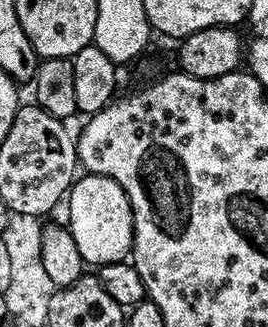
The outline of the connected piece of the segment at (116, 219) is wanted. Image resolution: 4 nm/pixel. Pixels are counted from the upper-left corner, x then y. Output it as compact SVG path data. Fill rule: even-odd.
M97 173L81 176L73 181L66 194L67 205L66 228L74 235L74 243L78 243L78 251L89 266L123 261L131 254L132 208L126 199L126 191L122 191L114 179Z

